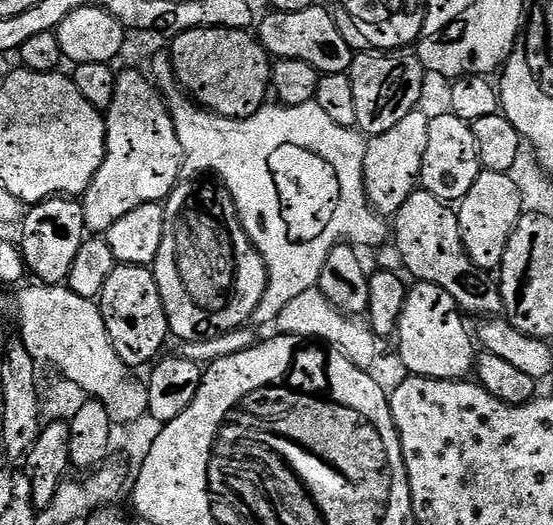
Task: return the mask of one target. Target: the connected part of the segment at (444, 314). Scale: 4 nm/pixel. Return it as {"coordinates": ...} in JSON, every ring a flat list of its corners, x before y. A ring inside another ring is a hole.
{"coordinates":[[428,281,412,284,399,320,399,357,408,374,432,377,438,381,457,381,474,370,477,345,467,334,467,325,459,304,441,287]]}

